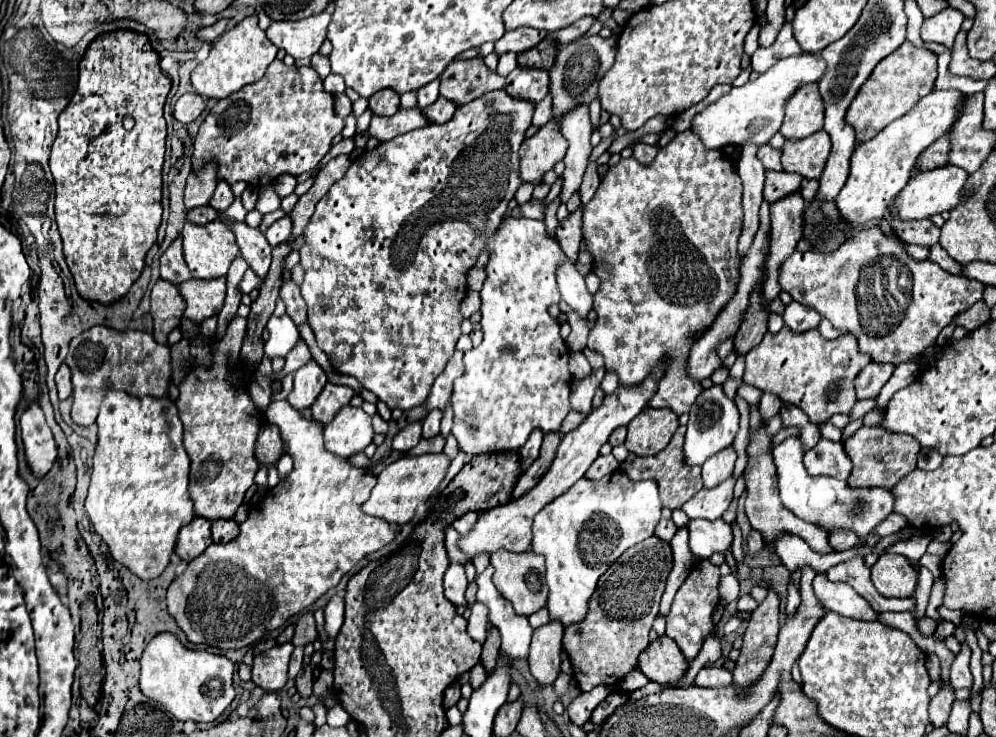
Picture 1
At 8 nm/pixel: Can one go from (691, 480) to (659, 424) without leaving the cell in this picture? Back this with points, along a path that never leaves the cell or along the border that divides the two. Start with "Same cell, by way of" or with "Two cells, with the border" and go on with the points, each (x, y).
Two cells, with the border (637, 456), (648, 457), (657, 455), (659, 451), (665, 449), (671, 442), (675, 431), (680, 426)

